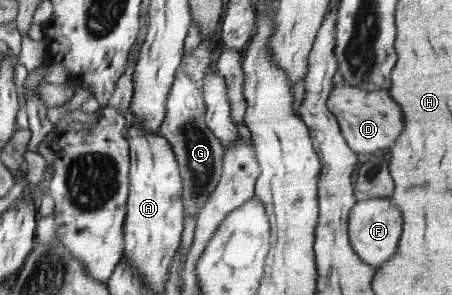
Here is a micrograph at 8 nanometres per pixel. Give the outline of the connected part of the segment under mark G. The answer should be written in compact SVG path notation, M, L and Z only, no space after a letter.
M177 69L175 81L171 85L169 98L167 101L167 115L161 125L161 135L171 143L175 161L179 165L179 175L183 181L183 201L184 212L197 219L199 211L207 203L211 192L215 191L219 179L221 179L221 167L223 167L222 156L225 151L221 141L207 127L205 123L206 104L199 87L183 69Z

